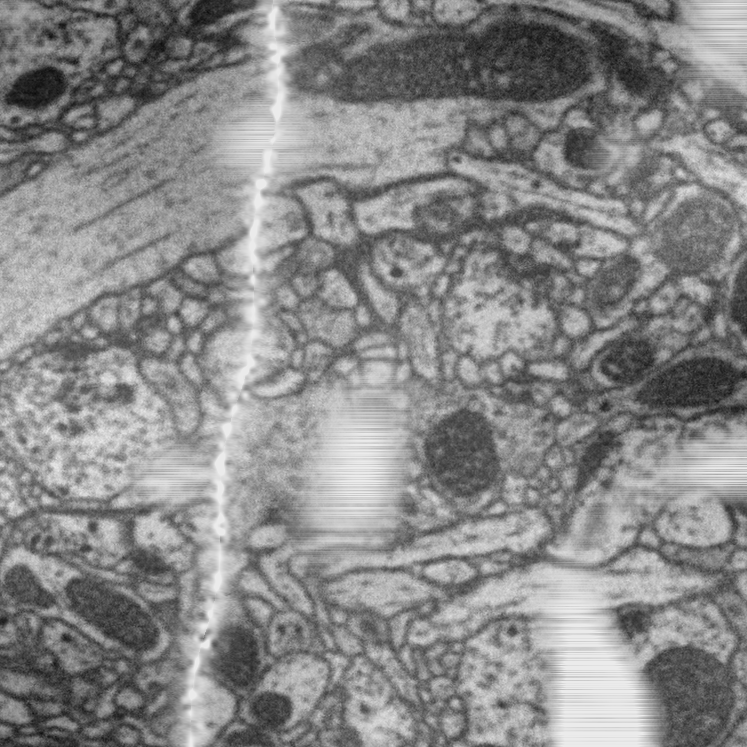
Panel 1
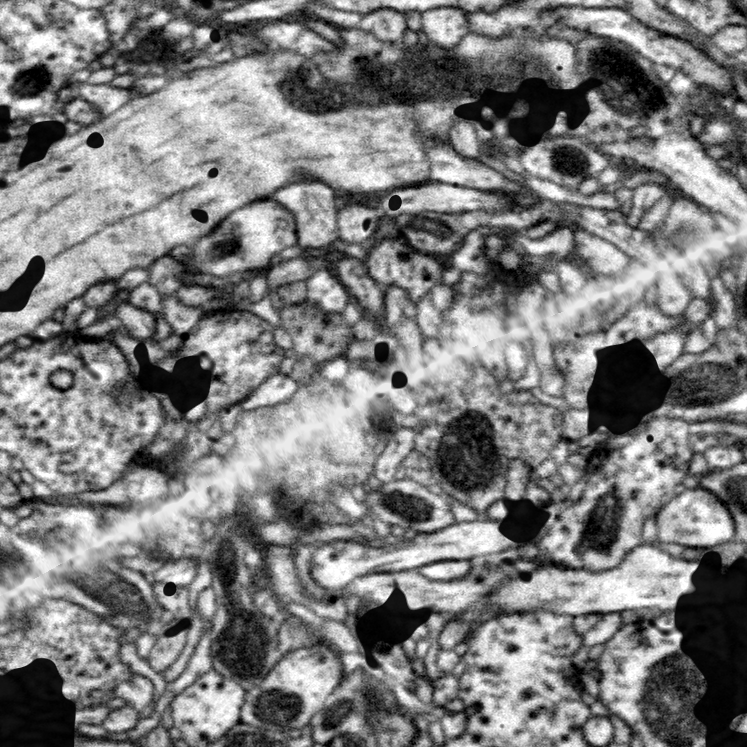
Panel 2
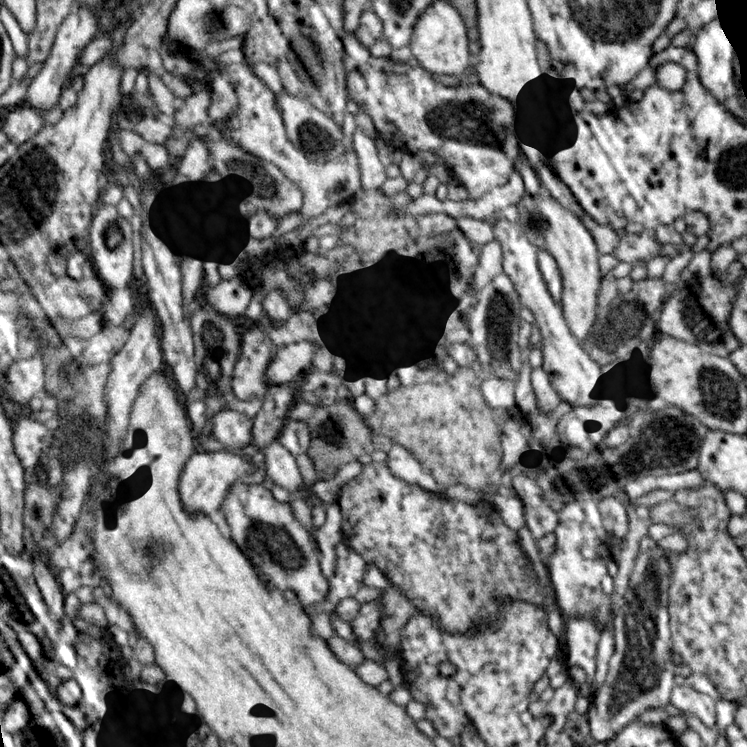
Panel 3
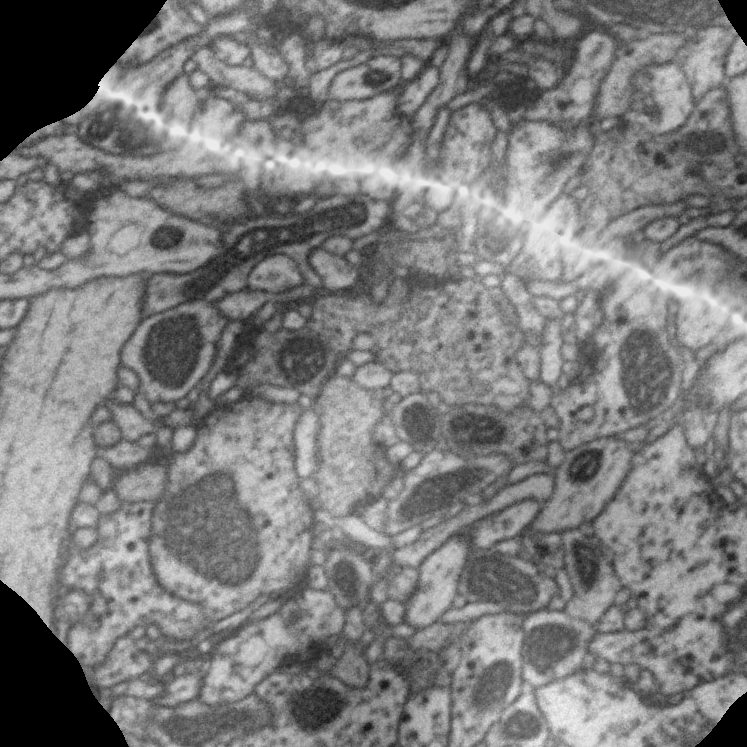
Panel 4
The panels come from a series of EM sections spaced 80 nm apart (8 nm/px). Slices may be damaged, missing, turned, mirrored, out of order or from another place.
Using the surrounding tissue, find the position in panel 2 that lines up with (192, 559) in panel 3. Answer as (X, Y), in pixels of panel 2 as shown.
(229, 157)

